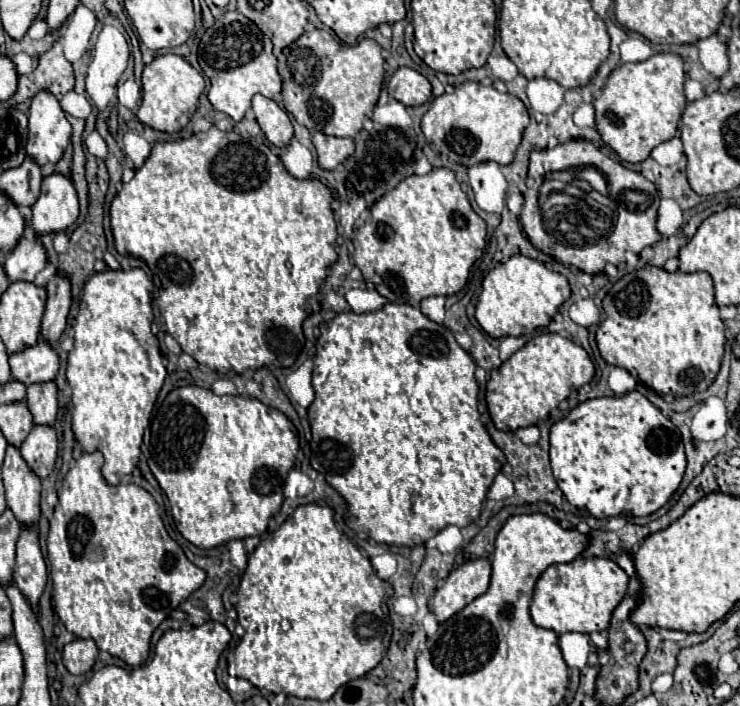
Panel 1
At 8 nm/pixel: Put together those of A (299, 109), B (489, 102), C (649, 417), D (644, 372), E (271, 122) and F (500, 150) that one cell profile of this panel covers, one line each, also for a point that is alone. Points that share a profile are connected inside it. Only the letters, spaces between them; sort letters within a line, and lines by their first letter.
A
B F
C
D
E

